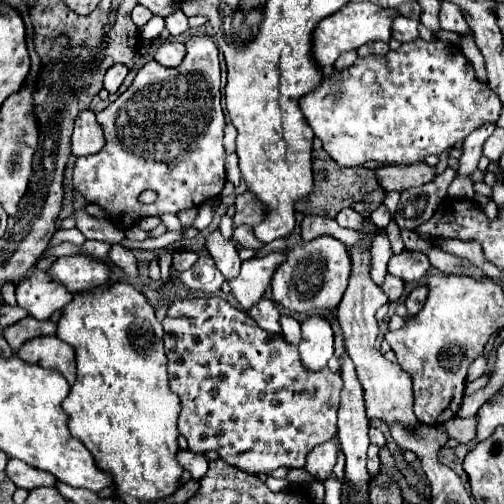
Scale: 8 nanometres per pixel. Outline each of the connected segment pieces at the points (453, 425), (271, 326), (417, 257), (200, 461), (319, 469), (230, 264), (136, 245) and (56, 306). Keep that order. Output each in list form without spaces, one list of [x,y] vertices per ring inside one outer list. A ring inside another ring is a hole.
[[[454,416],[452,420],[448,420],[442,426],[450,438],[456,438],[462,444],[468,444],[470,440],[474,440],[474,418],[464,420],[464,418]]]
[[[262,296],[260,302],[256,302],[250,308],[250,316],[258,322],[260,328],[264,328],[268,332],[274,332],[274,334],[280,334],[280,324],[278,324],[280,310],[276,308],[276,304],[270,298]]]
[[[404,250],[398,256],[392,256],[388,262],[388,272],[400,276],[404,282],[418,282],[430,270],[428,256],[422,252]]]
[[[178,450],[176,460],[178,460],[178,464],[180,464],[186,472],[190,472],[190,476],[192,476],[194,480],[200,480],[200,478],[206,474],[206,470],[208,470],[206,458],[204,458],[202,454],[194,454],[194,452],[190,452],[190,450]]]
[[[332,436],[332,440],[318,444],[318,448],[314,448],[306,460],[306,470],[310,474],[314,474],[318,480],[326,480],[330,476],[330,470],[336,464],[336,456],[340,452],[340,440],[338,436]]]
[[[220,230],[212,232],[206,240],[206,248],[210,252],[210,256],[214,258],[216,262],[216,268],[222,272],[222,276],[226,280],[232,280],[234,276],[238,276],[240,272],[240,256],[238,256],[238,250],[236,250],[236,244],[232,240],[224,240]]]
[[[167,231],[165,234],[157,238],[147,238],[144,241],[133,241],[125,237],[120,244],[129,249],[164,249],[168,248],[175,242],[181,241],[182,238],[183,235],[179,232]]]
[[[32,272],[16,286],[16,300],[36,320],[48,320],[72,300],[72,294],[62,284],[50,280],[46,272]]]

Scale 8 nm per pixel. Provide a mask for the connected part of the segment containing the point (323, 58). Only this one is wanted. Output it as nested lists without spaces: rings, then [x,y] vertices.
[[[348,2],[344,8],[340,8],[336,14],[332,14],[330,18],[324,18],[318,28],[314,30],[314,58],[318,62],[320,68],[328,68],[334,64],[334,60],[348,50],[358,50],[362,44],[368,42],[390,42],[392,38],[392,22],[396,20],[396,16],[400,16],[400,12],[396,12],[394,8],[380,8],[372,2]]]

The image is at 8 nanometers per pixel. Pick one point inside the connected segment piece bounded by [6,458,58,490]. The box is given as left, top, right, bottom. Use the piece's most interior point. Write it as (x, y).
(22, 475)

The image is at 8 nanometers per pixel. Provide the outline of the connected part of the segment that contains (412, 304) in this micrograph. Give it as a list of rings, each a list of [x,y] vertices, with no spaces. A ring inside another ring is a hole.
[[[418,286],[418,288],[414,288],[414,290],[408,294],[408,298],[406,298],[408,316],[414,316],[414,314],[422,308],[422,304],[424,304],[424,300],[426,300],[426,294],[428,294],[428,288],[426,288],[426,286]]]

